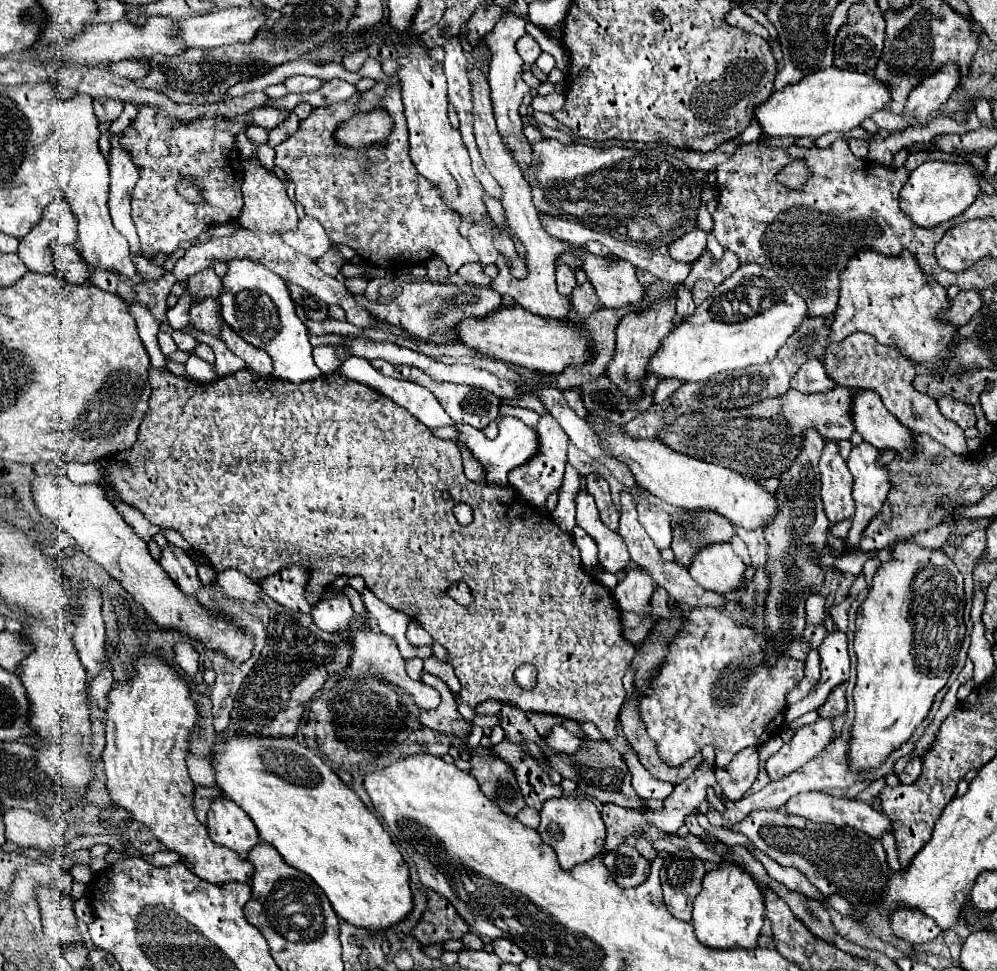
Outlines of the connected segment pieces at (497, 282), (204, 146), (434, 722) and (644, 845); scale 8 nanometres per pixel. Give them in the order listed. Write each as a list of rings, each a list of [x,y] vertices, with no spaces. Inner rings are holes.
[[[473,51],[473,71],[469,71],[469,81],[473,85],[473,119],[475,119],[475,139],[481,151],[481,157],[489,169],[489,173],[495,177],[495,181],[501,185],[501,205],[505,209],[505,225],[497,225],[499,233],[507,233],[513,241],[523,243],[525,253],[521,255],[521,259],[525,261],[525,265],[529,267],[527,277],[525,279],[515,279],[509,273],[509,259],[505,259],[505,255],[501,255],[495,263],[499,267],[499,277],[493,279],[491,287],[503,295],[511,295],[515,299],[517,305],[525,307],[527,311],[541,315],[541,317],[549,317],[549,319],[557,319],[557,321],[567,321],[569,311],[571,311],[571,301],[569,297],[561,295],[557,291],[555,285],[555,257],[559,253],[565,251],[565,243],[555,241],[553,237],[549,237],[539,221],[539,211],[531,201],[531,187],[529,183],[523,179],[521,171],[517,169],[517,163],[513,161],[511,153],[507,151],[507,147],[501,141],[501,135],[495,127],[495,119],[493,119],[493,107],[491,107],[491,97],[489,97],[489,85],[481,75],[481,53]]]
[[[263,105],[243,117],[223,119],[205,115],[195,123],[175,123],[157,109],[139,107],[137,119],[125,129],[121,143],[133,155],[133,161],[141,169],[141,177],[133,189],[131,217],[141,239],[143,253],[173,253],[179,249],[179,243],[197,239],[211,225],[235,221],[243,209],[243,169],[235,151],[235,135],[241,131],[239,121],[243,121],[245,125],[257,123],[269,131],[285,117],[287,113],[279,113]],[[179,175],[187,175],[199,181],[205,197],[203,203],[193,205],[179,197],[175,189]]]
[[[424,671],[421,681],[441,693],[441,705],[439,705],[439,709],[435,709],[433,713],[429,713],[427,717],[419,717],[419,723],[427,725],[427,727],[433,727],[433,729],[441,729],[447,735],[469,735],[471,727],[459,715],[457,705],[455,705],[453,697],[451,697],[449,687],[438,677]]]
[[[639,837],[639,841],[637,841],[637,845],[635,845],[635,847],[637,847],[637,851],[639,851],[639,853],[649,861],[649,863],[653,863],[653,861],[657,859],[657,851],[649,845],[649,841],[647,841],[647,839]]]

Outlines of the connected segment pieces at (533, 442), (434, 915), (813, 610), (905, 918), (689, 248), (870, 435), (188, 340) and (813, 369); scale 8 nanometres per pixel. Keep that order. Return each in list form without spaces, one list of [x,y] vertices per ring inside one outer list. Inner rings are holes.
[[[501,417],[497,419],[499,423],[499,435],[497,439],[487,439],[481,431],[473,431],[473,427],[457,425],[453,423],[453,427],[459,433],[459,443],[471,451],[471,455],[479,461],[479,465],[485,469],[487,473],[487,483],[489,485],[499,485],[499,487],[507,487],[507,473],[523,463],[527,463],[535,453],[537,453],[537,433],[535,429],[527,427],[521,419],[517,417]]]
[[[427,891],[427,909],[421,915],[417,927],[413,927],[411,935],[421,945],[435,945],[451,939],[461,939],[467,931],[469,925],[457,915],[453,905],[435,891]]]
[[[811,593],[807,599],[807,623],[819,625],[825,621],[825,597],[821,593]]]
[[[909,909],[895,911],[895,915],[891,917],[891,929],[897,939],[903,939],[913,947],[929,943],[941,933],[941,927],[937,927],[933,919]]]
[[[695,229],[695,231],[683,235],[675,243],[671,243],[669,257],[679,263],[693,263],[705,249],[705,235],[707,233],[701,229]]]
[[[861,389],[853,395],[851,419],[863,441],[877,449],[895,449],[899,455],[911,455],[913,433],[883,407],[875,391]]]
[[[173,331],[171,337],[175,339],[175,343],[181,351],[193,351],[195,345],[197,345],[197,341],[189,333],[183,333],[183,331]]]
[[[811,359],[797,371],[797,375],[791,381],[791,387],[801,393],[817,393],[817,391],[831,391],[835,383],[833,379],[827,377],[821,361]]]

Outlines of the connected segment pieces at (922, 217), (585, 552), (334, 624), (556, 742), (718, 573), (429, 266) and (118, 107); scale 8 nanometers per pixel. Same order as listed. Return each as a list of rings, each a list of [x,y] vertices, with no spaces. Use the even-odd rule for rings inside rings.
[[[925,161],[909,175],[909,181],[901,189],[899,207],[919,227],[935,227],[941,221],[963,213],[977,199],[977,195],[981,195],[981,189],[973,167],[947,161]]]
[[[575,527],[573,533],[571,533],[571,537],[573,537],[575,545],[577,545],[579,551],[581,551],[581,563],[583,563],[583,567],[585,567],[587,571],[591,571],[591,567],[597,565],[597,543],[595,543],[593,537],[591,537],[585,529],[581,529],[581,527]]]
[[[337,595],[333,599],[327,601],[319,601],[313,609],[311,609],[311,617],[313,623],[327,631],[327,633],[337,633],[349,627],[351,617],[353,617],[353,609],[349,605],[349,599],[345,599],[345,595]]]
[[[553,725],[549,737],[545,737],[545,743],[549,745],[549,749],[553,749],[557,753],[565,753],[565,755],[573,755],[573,751],[577,751],[577,749],[581,749],[585,745],[583,739],[569,733],[561,725]]]
[[[715,543],[693,553],[689,575],[709,591],[729,595],[743,585],[745,563],[737,557],[729,543]]]
[[[432,258],[426,263],[427,276],[430,278],[445,278],[449,275],[447,265],[439,258]]]
[[[95,99],[93,107],[95,107],[95,115],[97,115],[97,119],[101,123],[115,121],[123,111],[123,103],[121,101],[113,101],[113,99]]]

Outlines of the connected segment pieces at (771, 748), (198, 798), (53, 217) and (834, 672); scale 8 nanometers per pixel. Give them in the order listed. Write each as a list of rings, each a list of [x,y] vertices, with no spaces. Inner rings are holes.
[[[769,739],[763,747],[759,747],[759,761],[765,763],[779,747],[781,747],[781,741],[779,739]]]
[[[201,785],[195,787],[195,793],[193,793],[193,809],[195,809],[197,821],[201,821],[201,823],[207,821],[209,803],[211,803],[211,799],[215,795],[221,795],[221,791],[217,787],[201,787]]]
[[[65,201],[65,209],[49,209],[49,217],[41,217],[41,223],[33,227],[19,243],[19,257],[29,271],[35,273],[57,273],[53,267],[53,243],[75,243],[77,241],[77,217],[71,205]]]
[[[839,631],[829,633],[817,651],[821,655],[821,679],[803,701],[789,705],[785,713],[787,725],[803,717],[805,713],[821,707],[821,703],[825,703],[825,699],[829,697],[831,689],[849,679],[849,655],[847,655],[847,635],[845,633],[839,633]]]

